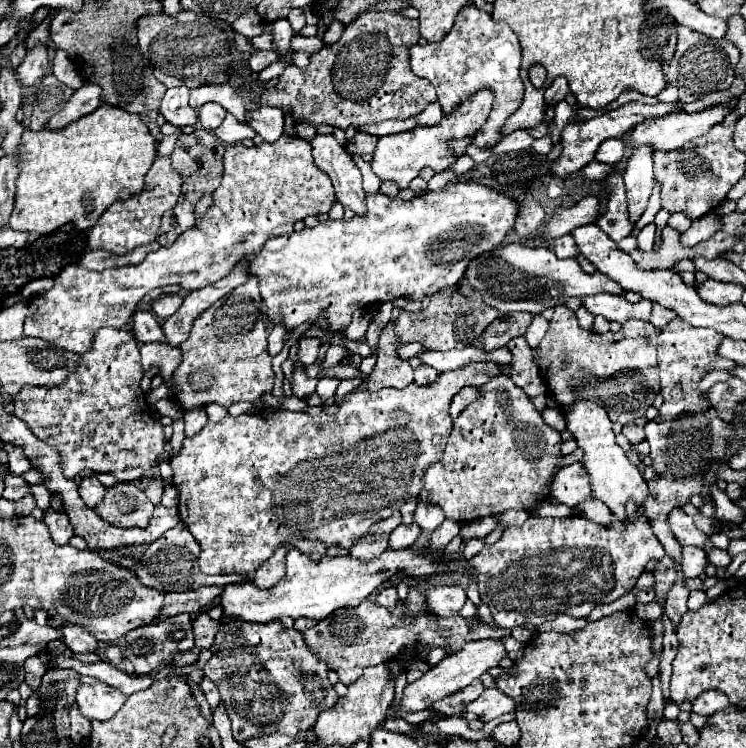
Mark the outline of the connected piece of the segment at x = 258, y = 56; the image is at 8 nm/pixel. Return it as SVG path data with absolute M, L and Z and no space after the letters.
M258 51L258 53L254 53L252 57L250 57L250 63L248 63L248 67L250 67L250 71L252 73L260 73L262 69L266 69L270 63L274 63L278 59L278 53L274 53L274 51Z

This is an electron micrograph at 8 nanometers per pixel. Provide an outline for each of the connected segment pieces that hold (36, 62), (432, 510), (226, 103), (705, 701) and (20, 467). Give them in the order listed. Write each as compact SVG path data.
M44 43L34 45L34 47L26 53L26 57L24 57L24 61L20 63L20 67L16 69L20 83L22 83L22 85L28 85L28 87L34 85L38 79L42 79L42 77L46 75L48 65L50 65L48 47L46 47Z
M418 497L418 507L416 507L414 521L420 525L422 531L434 531L436 527L442 525L444 519L446 519L446 515L442 513L442 509L438 509L438 505L426 505L426 503Z
M224 83L224 85L202 85L196 89L190 89L190 107L200 109L204 103L218 103L226 111L230 111L238 121L244 119L244 103L240 97L240 89Z
M706 691L706 693L700 693L694 701L692 701L692 711L698 713L698 715L706 715L710 717L712 713L720 711L720 709L726 709L730 705L728 697L724 693L718 693L718 691Z
M14 447L14 451L10 453L8 467L10 467L10 473L14 473L14 475L22 475L22 473L26 473L26 471L32 469L30 461L24 457L24 451L18 449L18 447Z

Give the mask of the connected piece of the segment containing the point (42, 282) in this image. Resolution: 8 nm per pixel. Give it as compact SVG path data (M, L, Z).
M42 277L42 279L34 279L30 283L26 283L26 287L22 289L22 297L24 299L30 299L30 297L36 297L38 293L46 293L46 289L52 289L54 281L50 277Z

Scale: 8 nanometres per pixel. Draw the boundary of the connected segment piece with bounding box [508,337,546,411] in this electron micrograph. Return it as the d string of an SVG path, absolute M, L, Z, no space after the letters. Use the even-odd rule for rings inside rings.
M514 337L508 343L508 349L512 353L510 363L510 379L524 389L524 393L530 397L534 407L538 411L546 409L546 385L542 381L540 369L532 359L532 349L528 347L524 337Z

